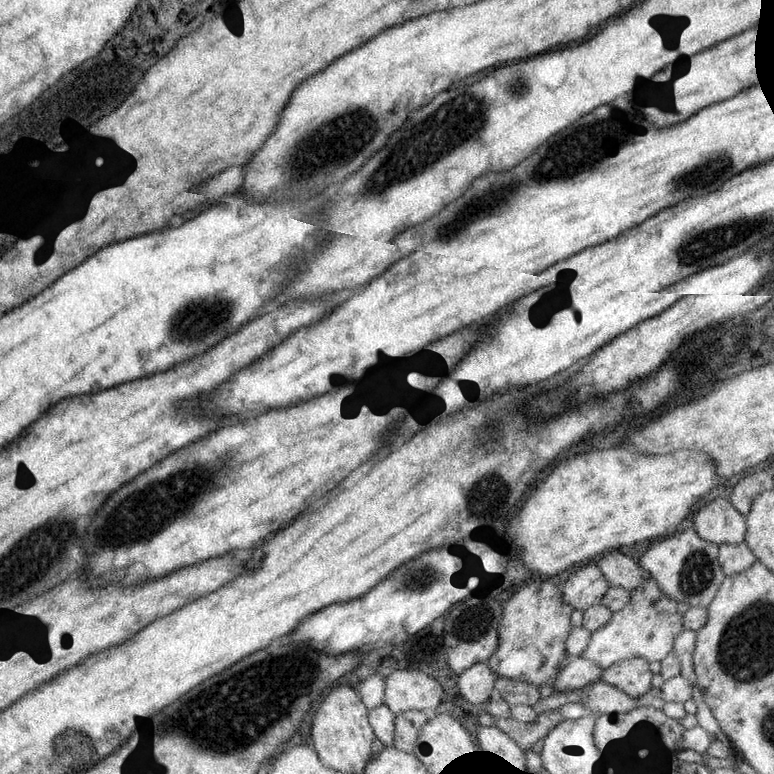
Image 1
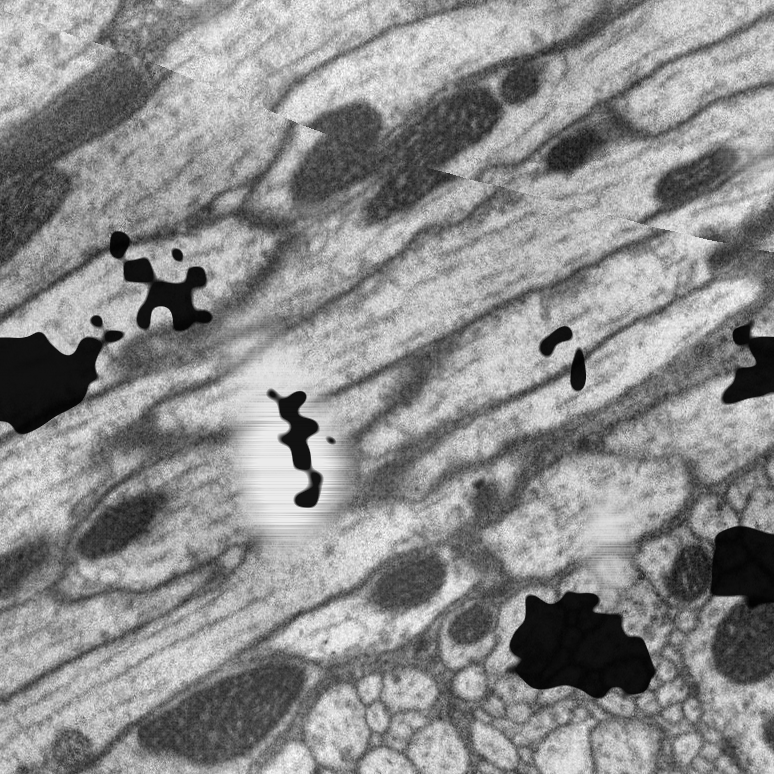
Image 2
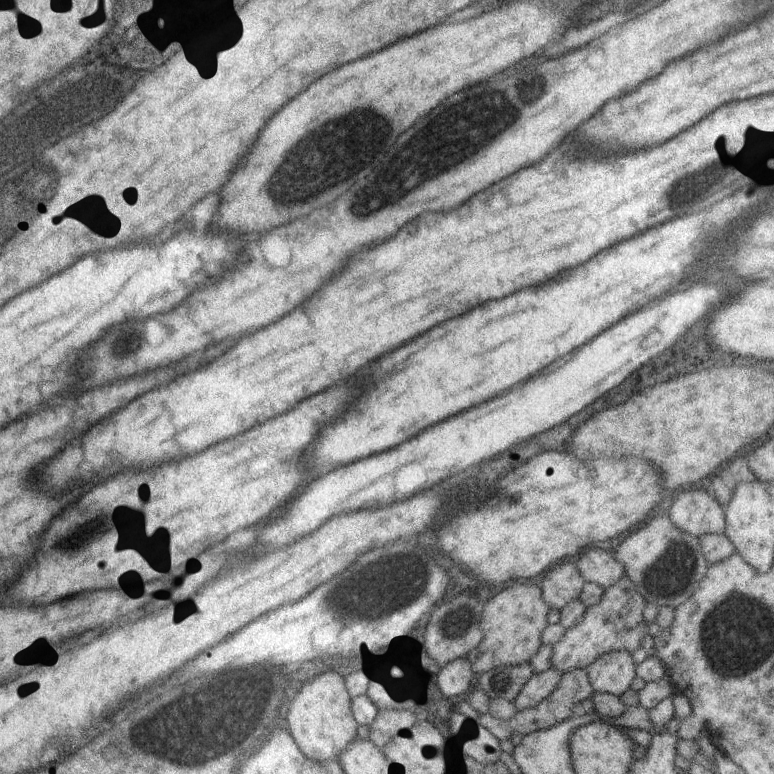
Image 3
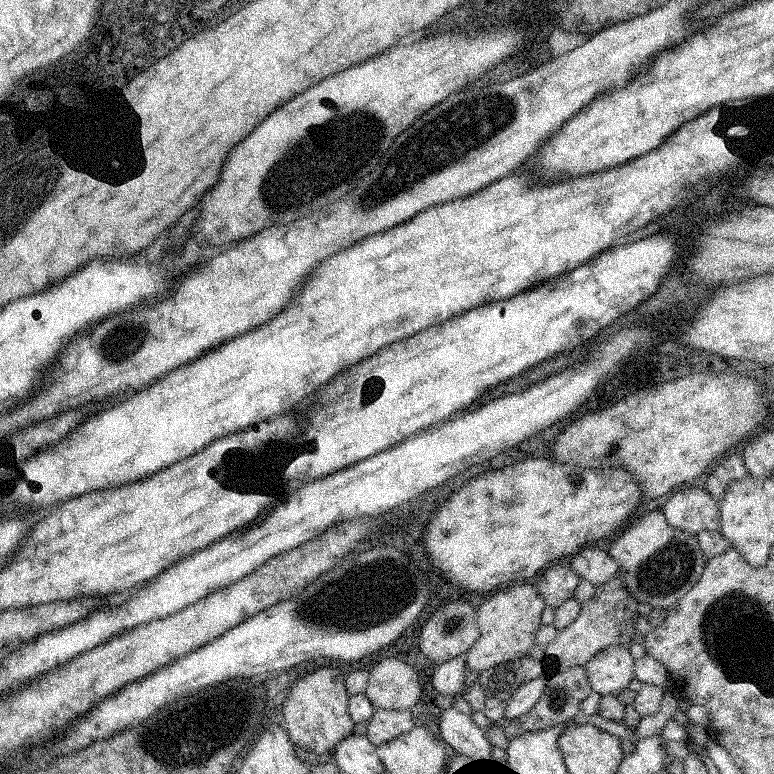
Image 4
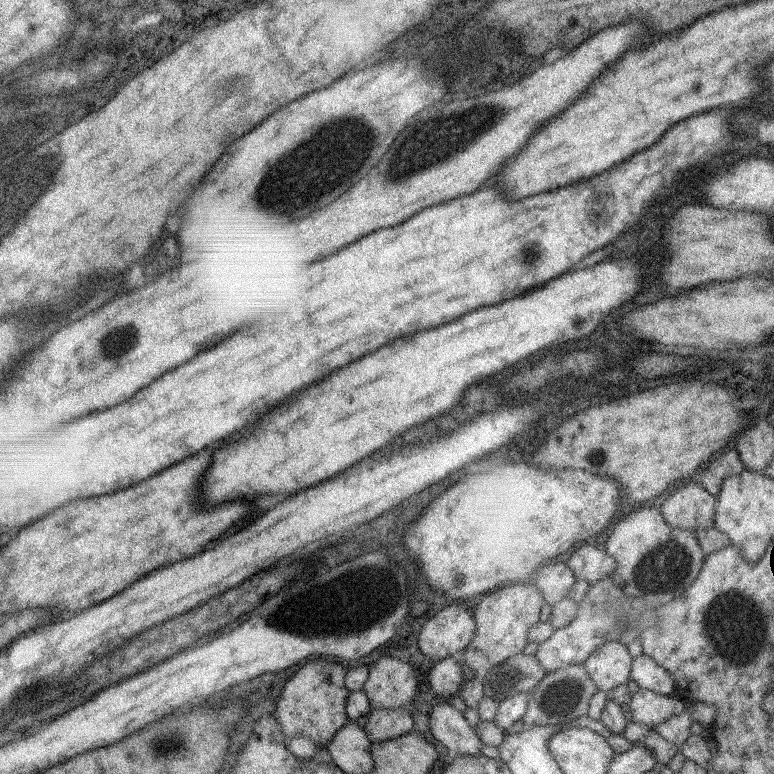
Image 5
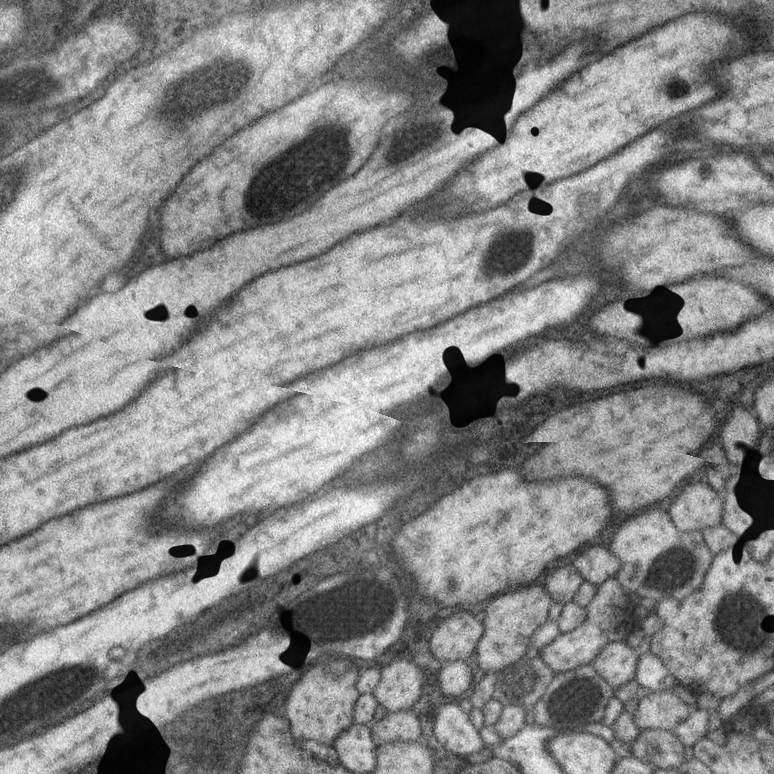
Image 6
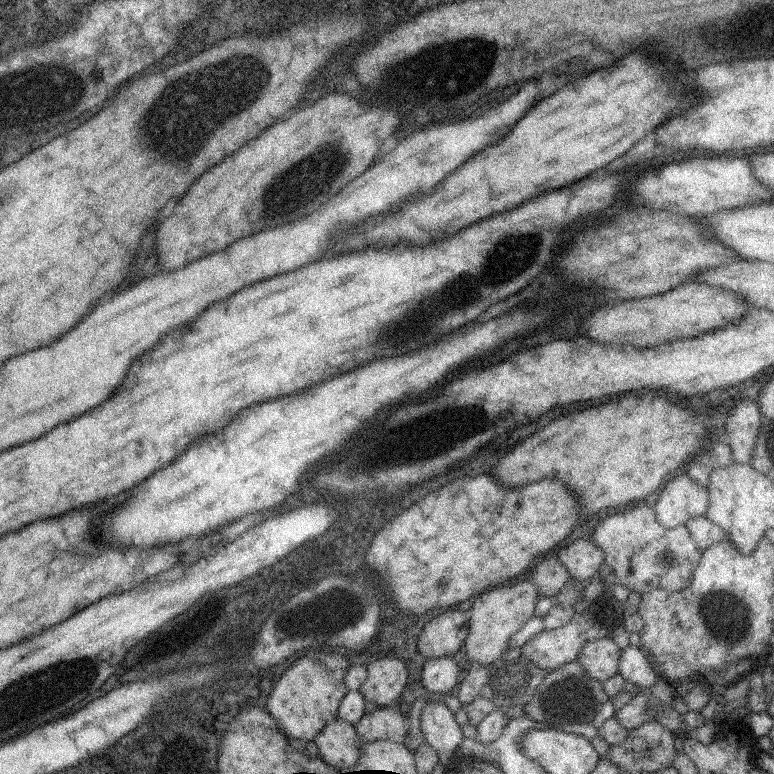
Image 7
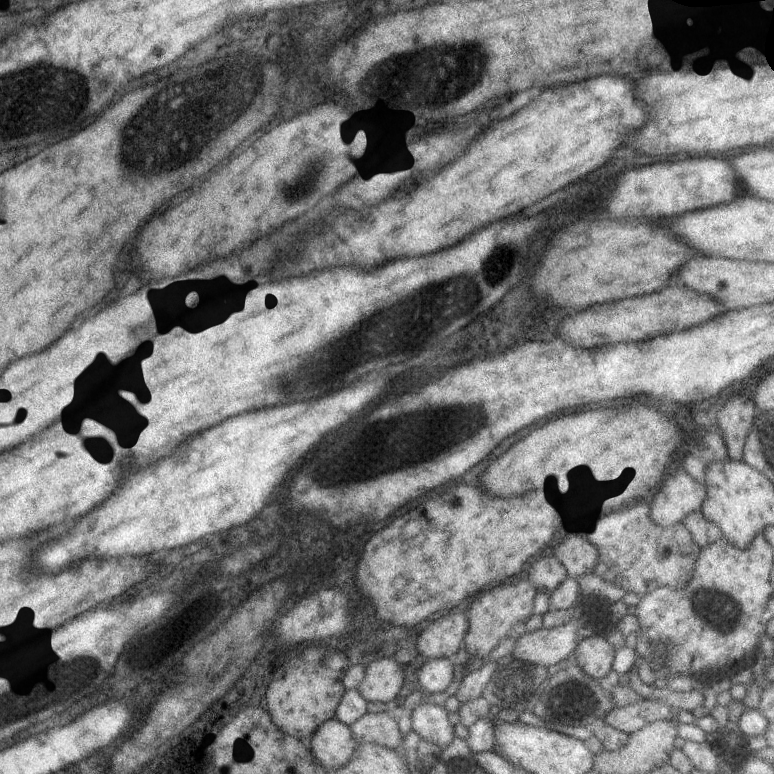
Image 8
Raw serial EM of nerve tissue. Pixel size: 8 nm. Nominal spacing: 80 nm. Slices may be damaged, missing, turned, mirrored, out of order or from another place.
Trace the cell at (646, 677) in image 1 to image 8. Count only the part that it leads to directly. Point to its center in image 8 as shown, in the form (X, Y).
(595, 656)

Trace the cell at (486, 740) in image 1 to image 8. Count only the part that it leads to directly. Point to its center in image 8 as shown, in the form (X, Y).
(430, 721)

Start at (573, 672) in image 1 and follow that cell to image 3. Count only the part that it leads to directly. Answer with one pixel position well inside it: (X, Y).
(536, 689)

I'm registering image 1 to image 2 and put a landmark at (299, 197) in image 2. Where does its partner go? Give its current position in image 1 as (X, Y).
(274, 191)

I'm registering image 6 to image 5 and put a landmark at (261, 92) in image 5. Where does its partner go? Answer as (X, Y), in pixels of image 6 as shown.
(250, 90)

